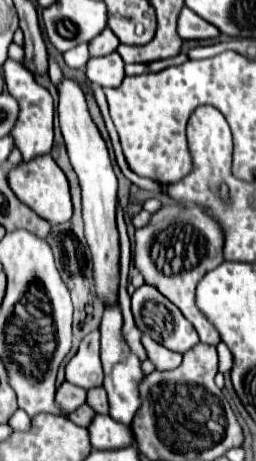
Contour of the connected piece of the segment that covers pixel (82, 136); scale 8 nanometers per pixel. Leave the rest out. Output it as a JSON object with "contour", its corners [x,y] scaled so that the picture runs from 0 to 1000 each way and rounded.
{"contour":[[[246,165],[246,174],[223,182],[230,226],[223,226],[223,252],[230,273],[262,312],[262,334],[277,347],[285,369],[309,382],[316,421],[324,421],[324,477],[332,477],[332,516],[363,547],[363,599],[371,599],[371,625],[379,642],[418,659],[457,651],[457,625],[465,625],[465,508],[449,486],[449,460],[457,460],[457,382],[441,373],[441,356],[426,343],[426,325],[410,304],[395,299],[348,234],[332,204],[316,187],[285,174]]]}

